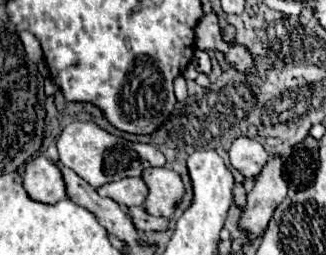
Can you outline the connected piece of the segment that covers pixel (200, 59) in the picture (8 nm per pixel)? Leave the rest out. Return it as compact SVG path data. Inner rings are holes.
M196 50L192 62L196 64L196 70L198 70L198 72L202 72L202 74L210 74L210 58L208 58L206 52Z

